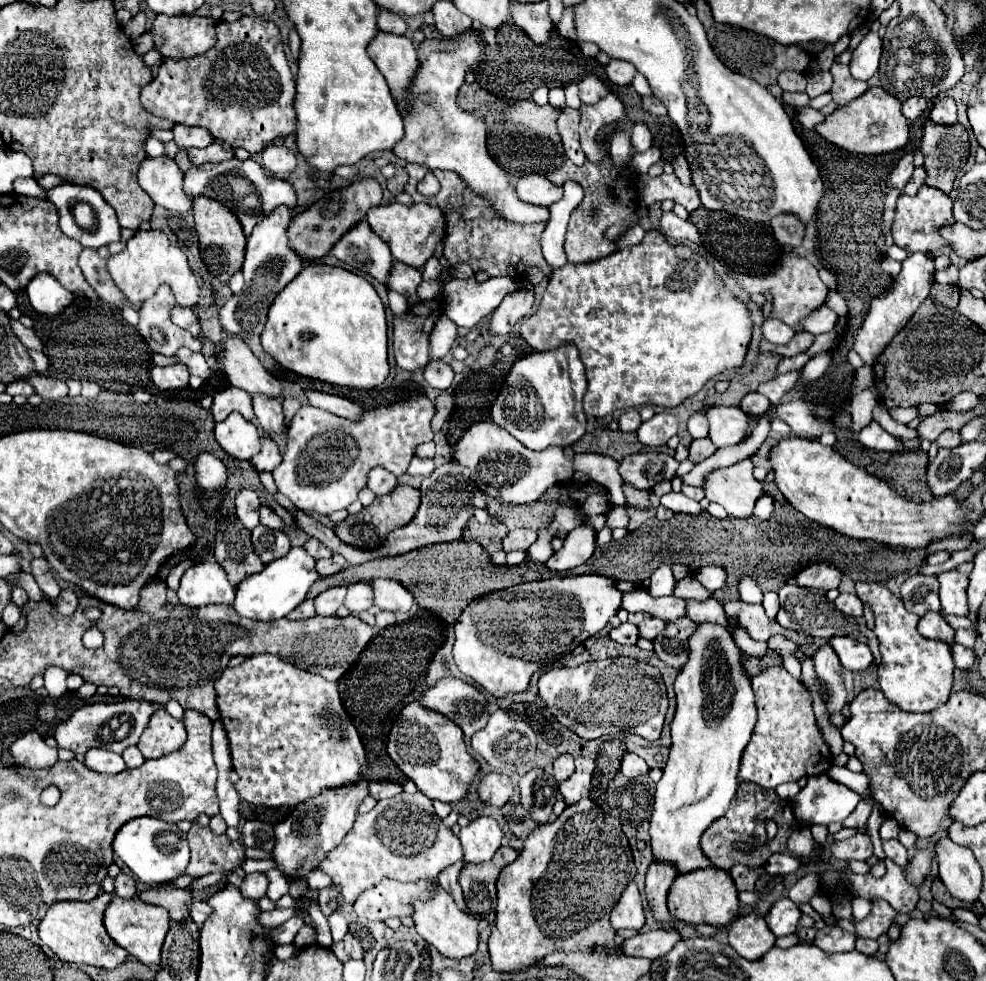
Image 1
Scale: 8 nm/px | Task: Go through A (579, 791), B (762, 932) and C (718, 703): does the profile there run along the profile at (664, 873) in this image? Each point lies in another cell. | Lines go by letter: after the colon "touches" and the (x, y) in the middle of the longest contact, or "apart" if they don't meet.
A: apart
B: apart
C: touches (667, 862)

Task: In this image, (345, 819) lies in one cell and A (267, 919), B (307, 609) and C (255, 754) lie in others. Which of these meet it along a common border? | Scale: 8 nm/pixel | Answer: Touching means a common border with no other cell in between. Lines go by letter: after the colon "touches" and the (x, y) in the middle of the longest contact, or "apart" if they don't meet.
A: apart
B: apart
C: touches (327, 789)

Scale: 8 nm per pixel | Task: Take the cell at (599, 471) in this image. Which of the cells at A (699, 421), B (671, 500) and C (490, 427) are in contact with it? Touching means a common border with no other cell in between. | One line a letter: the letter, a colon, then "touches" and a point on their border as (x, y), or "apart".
A: apart
B: apart
C: touches (572, 462)

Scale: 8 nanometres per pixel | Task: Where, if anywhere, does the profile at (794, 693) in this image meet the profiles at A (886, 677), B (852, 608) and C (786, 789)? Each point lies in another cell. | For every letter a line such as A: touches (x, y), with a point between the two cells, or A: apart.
A: apart
B: apart
C: touches (785, 782)

